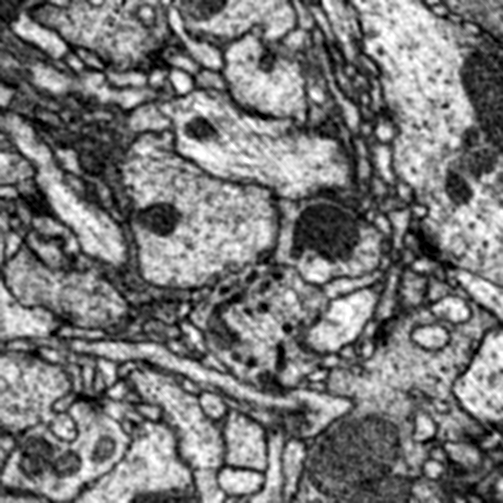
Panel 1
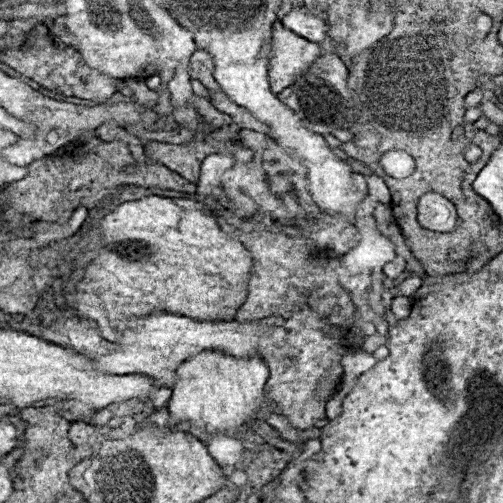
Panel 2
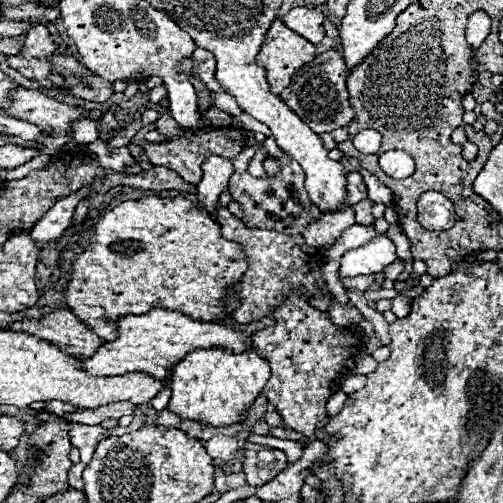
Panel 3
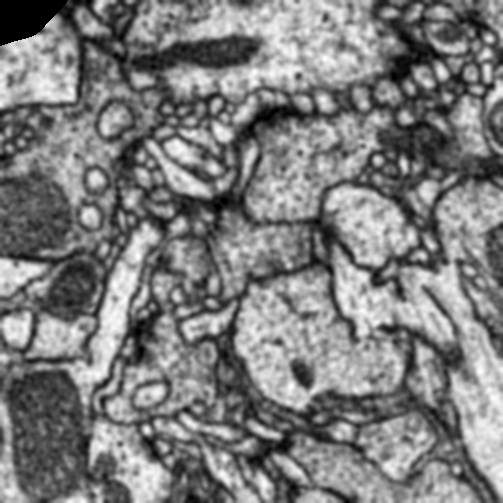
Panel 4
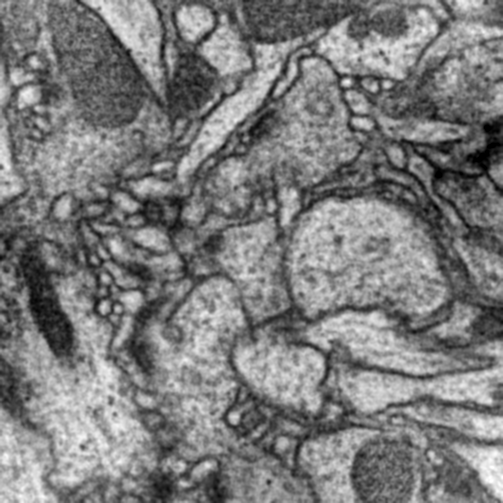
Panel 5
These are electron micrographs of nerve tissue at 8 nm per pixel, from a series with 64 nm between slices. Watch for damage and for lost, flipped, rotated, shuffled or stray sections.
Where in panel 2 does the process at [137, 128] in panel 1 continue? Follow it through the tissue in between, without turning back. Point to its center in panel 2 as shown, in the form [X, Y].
[76, 333]

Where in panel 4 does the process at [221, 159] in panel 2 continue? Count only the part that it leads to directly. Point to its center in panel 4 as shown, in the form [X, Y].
[193, 329]

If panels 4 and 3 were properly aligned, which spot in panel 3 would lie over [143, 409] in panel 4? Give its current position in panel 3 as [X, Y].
[174, 89]

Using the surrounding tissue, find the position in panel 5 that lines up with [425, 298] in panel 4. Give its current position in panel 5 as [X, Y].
[382, 366]

